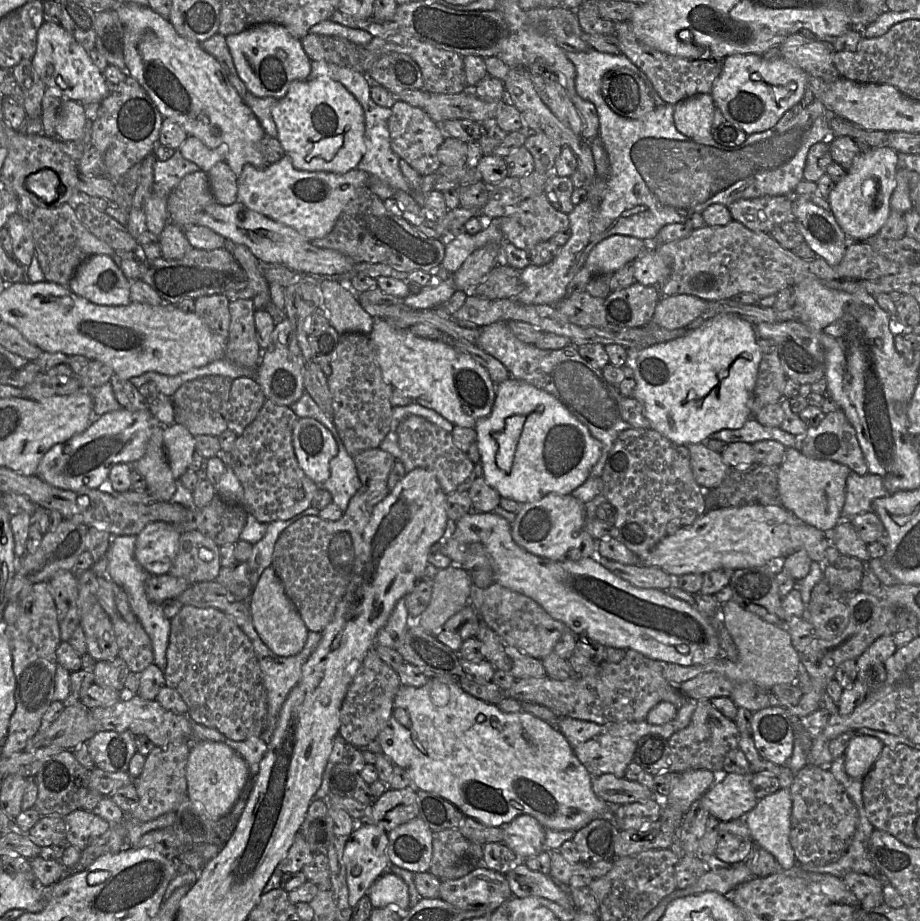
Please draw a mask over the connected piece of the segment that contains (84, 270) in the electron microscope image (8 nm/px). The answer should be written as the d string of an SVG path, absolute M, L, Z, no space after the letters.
M93 255L79 265L68 287L92 303L122 306L132 302L130 285L131 280L110 256Z

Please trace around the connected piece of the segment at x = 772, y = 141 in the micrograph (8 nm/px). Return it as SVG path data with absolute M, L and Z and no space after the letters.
M593 49L585 52L566 52L576 70L575 88L578 95L593 103L599 118L599 138L609 159L609 173L601 178L597 175L588 185L587 199L576 205L568 214L571 236L560 248L556 258L543 266L529 264L520 271L523 290L513 299L522 304L556 306L567 296L567 287L574 275L584 266L591 250L602 240L613 235L635 237L645 242L654 241L659 230L668 224L684 223L693 213L702 213L712 204L726 207L740 199L762 196L793 196L799 182L803 180L807 155L812 145L828 141L830 127L827 110L823 103L814 99L807 106L796 104L770 129L755 132L739 146L727 147L713 138L690 138L680 133L674 124L674 105L657 106L647 115L631 119L614 112L601 93L603 75L615 68L628 68L644 73L624 54L603 53Z

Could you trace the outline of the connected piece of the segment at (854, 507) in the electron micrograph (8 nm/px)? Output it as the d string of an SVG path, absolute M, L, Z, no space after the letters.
M851 471L846 480L843 518L852 518L858 514L872 511L875 499L890 495L879 475L867 473L858 475Z

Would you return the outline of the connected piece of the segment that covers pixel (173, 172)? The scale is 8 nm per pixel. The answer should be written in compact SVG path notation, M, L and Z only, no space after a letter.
M179 149L168 160L157 160L153 169L153 193L160 198L167 198L187 174L200 170L196 164L186 160Z

